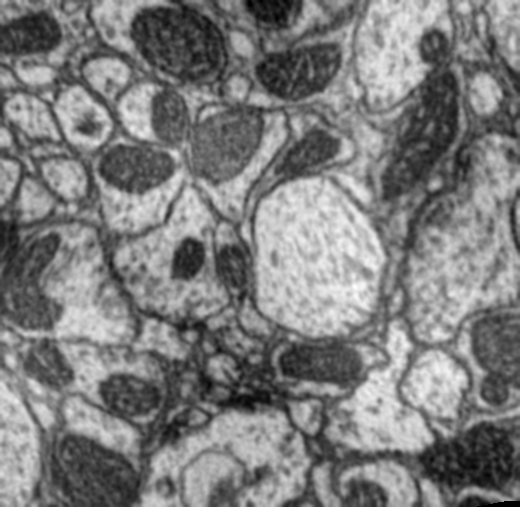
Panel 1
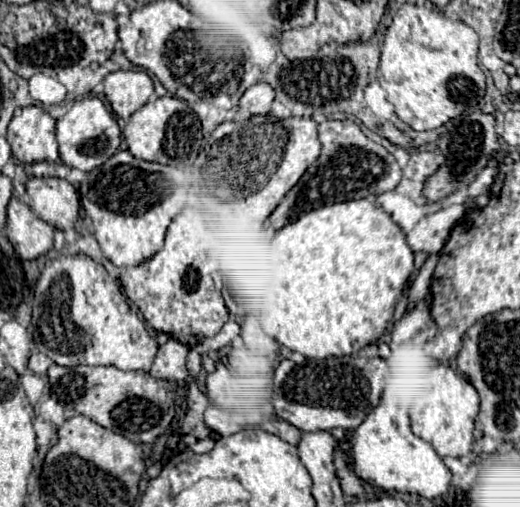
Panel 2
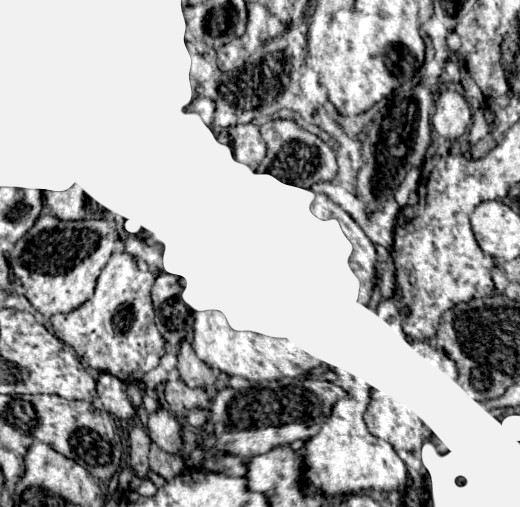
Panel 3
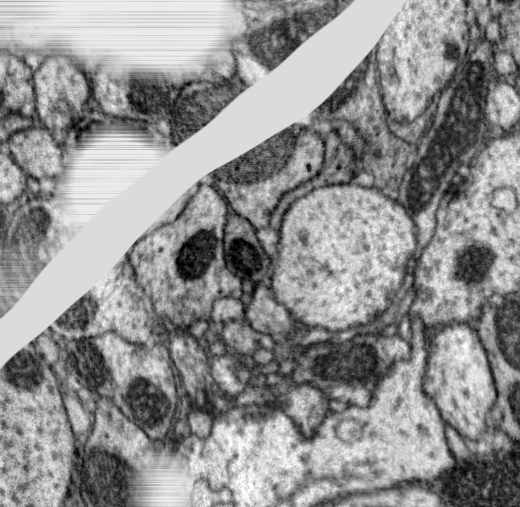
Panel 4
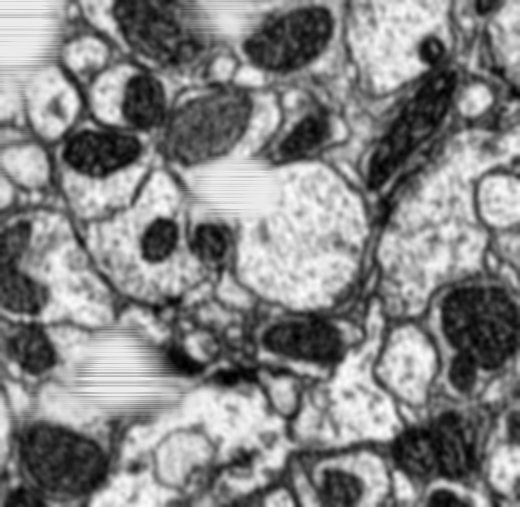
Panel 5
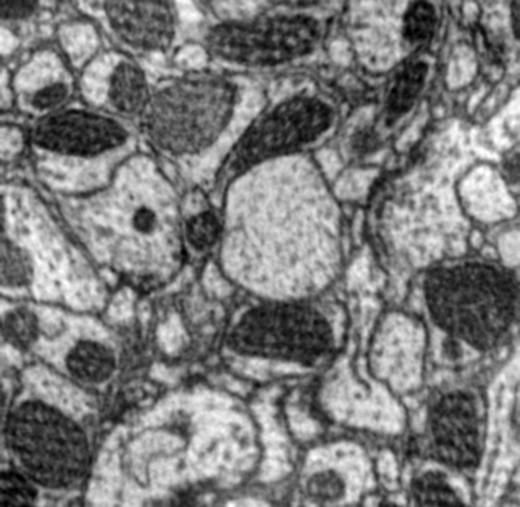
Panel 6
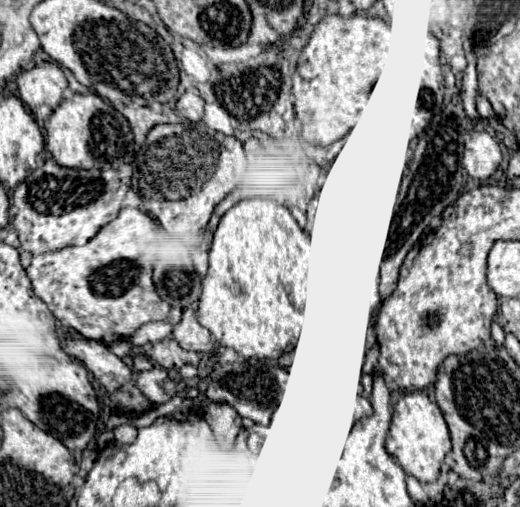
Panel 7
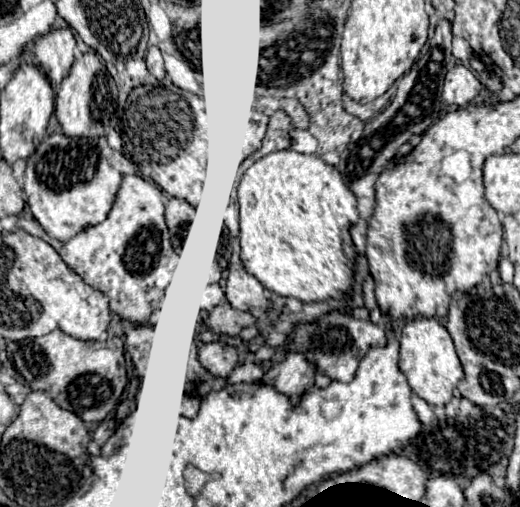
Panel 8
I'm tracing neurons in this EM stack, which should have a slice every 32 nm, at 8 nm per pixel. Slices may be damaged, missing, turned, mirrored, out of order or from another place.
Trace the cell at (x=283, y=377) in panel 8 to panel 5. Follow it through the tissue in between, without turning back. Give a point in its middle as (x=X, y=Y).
(x=283, y=388)

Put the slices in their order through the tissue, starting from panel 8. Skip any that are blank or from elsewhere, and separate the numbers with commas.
8, 4, 7, 5, 1, 3, 2, 6

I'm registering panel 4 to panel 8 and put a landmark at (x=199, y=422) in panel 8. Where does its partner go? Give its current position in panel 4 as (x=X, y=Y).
(x=211, y=442)

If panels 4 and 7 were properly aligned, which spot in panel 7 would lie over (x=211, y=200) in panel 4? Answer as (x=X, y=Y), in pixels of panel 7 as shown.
(x=139, y=225)

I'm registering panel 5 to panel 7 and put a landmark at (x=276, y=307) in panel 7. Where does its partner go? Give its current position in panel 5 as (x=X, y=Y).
(x=322, y=256)

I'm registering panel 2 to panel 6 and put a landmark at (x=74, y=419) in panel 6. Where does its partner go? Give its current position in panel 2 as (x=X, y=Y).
(x=112, y=469)

